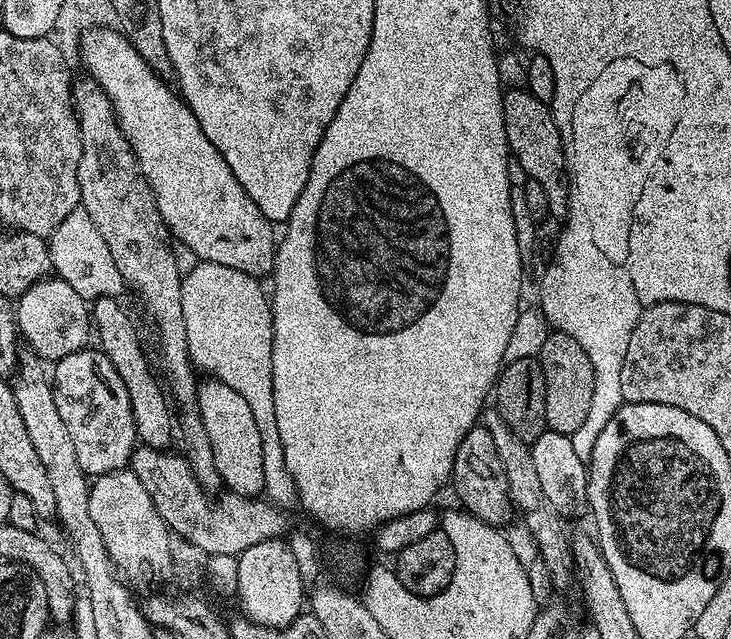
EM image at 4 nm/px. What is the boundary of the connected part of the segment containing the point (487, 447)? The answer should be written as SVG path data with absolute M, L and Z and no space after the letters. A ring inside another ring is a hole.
M482 426L472 428L466 438L458 442L450 488L456 491L457 498L461 500L457 501L464 511L474 514L482 522L504 526L504 523L514 516L512 498L506 486L506 470L502 470L502 458L498 458L498 450L494 450L494 442Z

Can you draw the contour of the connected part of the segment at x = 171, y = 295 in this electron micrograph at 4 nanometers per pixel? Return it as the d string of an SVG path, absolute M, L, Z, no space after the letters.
M77 79L72 85L72 103L76 105L82 138L82 158L78 162L80 207L90 214L106 246L110 246L114 266L118 266L118 274L122 274L125 285L140 295L149 318L156 323L160 364L168 375L166 388L178 409L178 440L184 443L185 448L182 455L204 491L216 494L221 491L222 481L218 466L214 466L214 450L206 435L206 426L202 426L196 393L198 372L188 356L186 322L182 322L182 268L176 265L173 241L162 214L158 214L154 194L140 172L136 151L118 126L112 98L105 94L96 80L83 79Z

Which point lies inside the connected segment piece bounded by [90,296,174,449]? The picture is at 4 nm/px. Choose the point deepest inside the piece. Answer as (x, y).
(154, 420)

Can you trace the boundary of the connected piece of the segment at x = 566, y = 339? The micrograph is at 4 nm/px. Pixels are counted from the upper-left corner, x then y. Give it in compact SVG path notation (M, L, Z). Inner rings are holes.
M549 331L549 336L540 344L538 359L546 378L546 422L547 431L572 436L582 422L586 422L586 414L590 414L590 401L594 395L594 366L590 366L590 358L586 358L586 350L570 338L570 334Z

